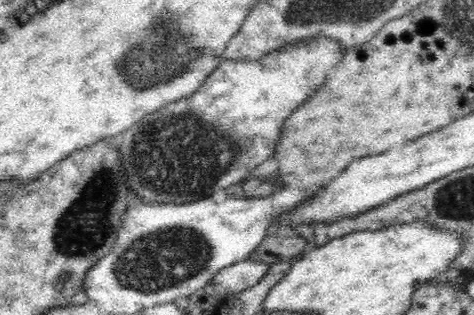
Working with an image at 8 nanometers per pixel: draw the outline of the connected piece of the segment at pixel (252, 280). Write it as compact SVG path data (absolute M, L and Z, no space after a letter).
M249 259L239 261L221 270L218 275L214 275L210 283L232 292L241 292L258 285L264 279L264 275L270 271L268 264L260 261L253 262Z

